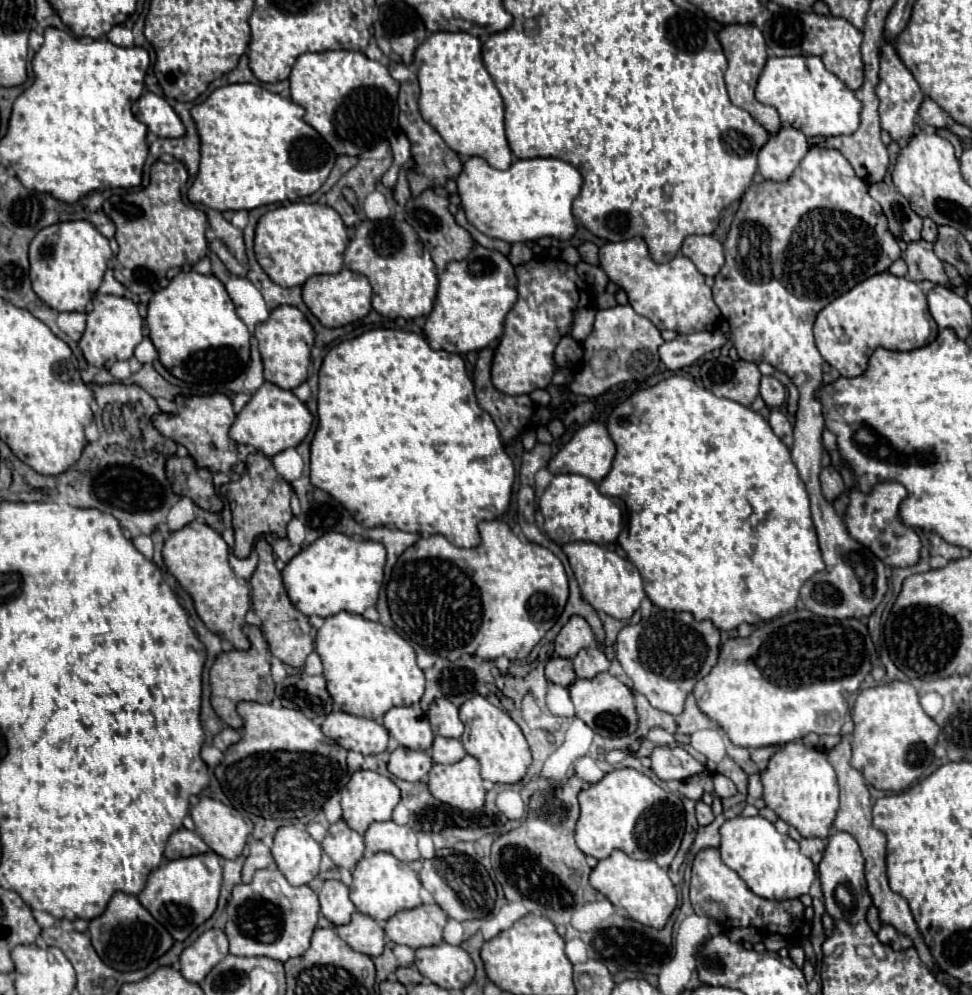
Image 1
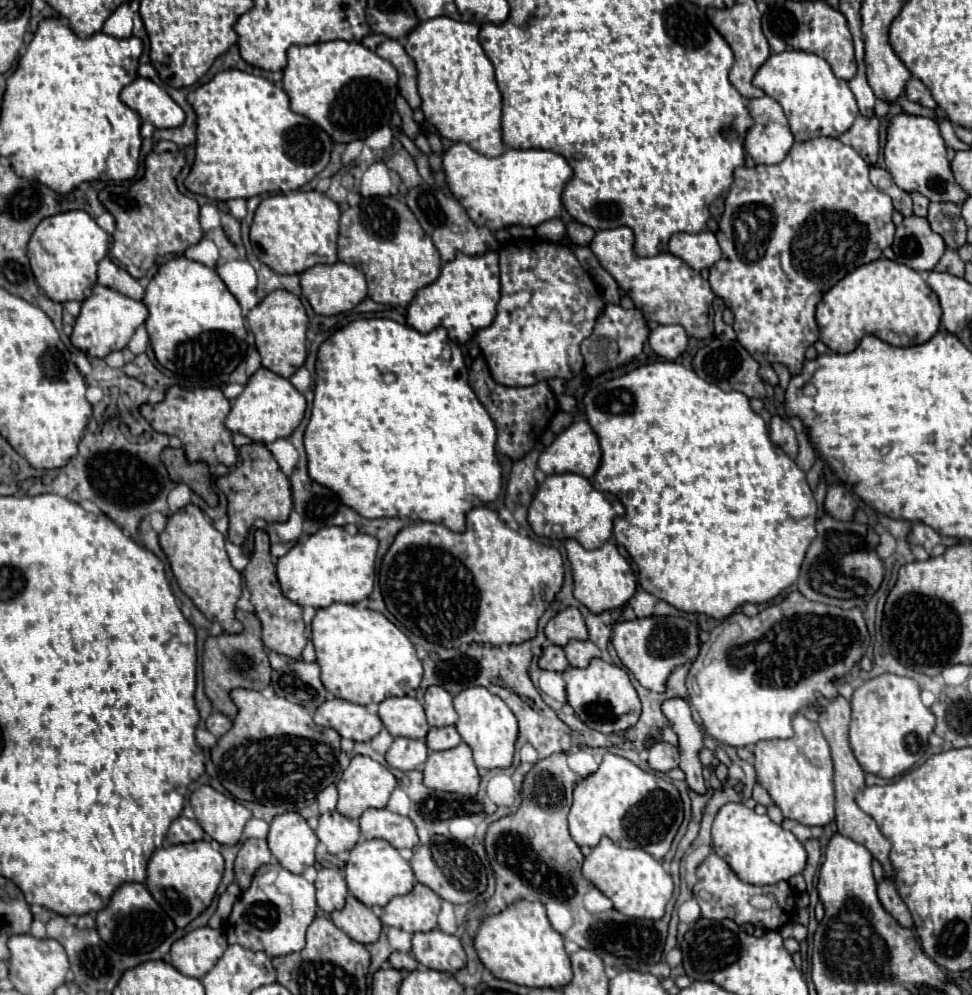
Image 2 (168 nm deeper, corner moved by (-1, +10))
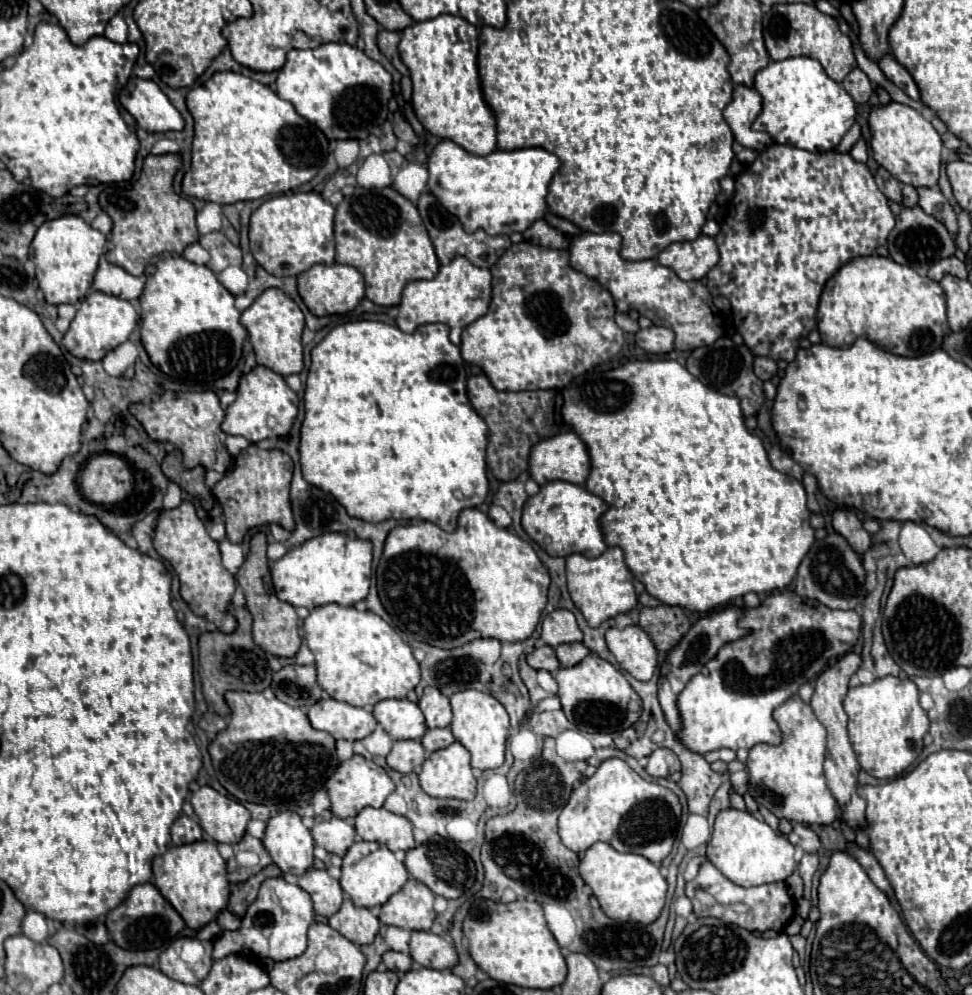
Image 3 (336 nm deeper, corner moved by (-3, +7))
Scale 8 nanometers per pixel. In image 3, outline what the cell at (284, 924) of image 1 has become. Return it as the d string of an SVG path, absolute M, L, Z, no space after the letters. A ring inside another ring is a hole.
M267 878L257 894L257 900L247 908L241 926L233 932L223 932L215 942L241 942L241 950L251 950L261 958L289 960L297 958L307 948L307 930L315 922L313 902L297 884L283 884L281 878ZM275 888L275 898L271 890Z

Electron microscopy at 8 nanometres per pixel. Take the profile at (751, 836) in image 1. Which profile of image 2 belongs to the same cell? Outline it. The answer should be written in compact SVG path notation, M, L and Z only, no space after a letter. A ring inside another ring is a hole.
M743 803L723 805L713 821L711 833L713 851L727 861L727 865L743 883L773 885L801 873L807 865L807 853L803 849L803 843L799 843L793 833L773 823L767 815L757 815Z

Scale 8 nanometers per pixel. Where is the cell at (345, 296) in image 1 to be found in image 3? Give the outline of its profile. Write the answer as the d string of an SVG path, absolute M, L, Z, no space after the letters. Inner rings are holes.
M315 264L307 272L297 276L297 286L305 306L315 316L333 316L333 314L351 312L365 298L363 276L353 266L347 266L347 264L333 264L333 266Z

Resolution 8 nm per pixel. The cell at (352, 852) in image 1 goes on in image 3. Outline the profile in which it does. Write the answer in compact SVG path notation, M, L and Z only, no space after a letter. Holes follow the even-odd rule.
M331 816L327 820L317 822L311 828L311 834L319 846L323 846L329 854L337 856L343 856L355 842L355 826L339 816Z

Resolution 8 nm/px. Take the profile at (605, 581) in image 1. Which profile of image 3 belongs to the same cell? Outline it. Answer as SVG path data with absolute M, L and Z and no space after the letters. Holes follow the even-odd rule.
M607 548L597 558L587 558L583 554L567 556L567 586L569 586L571 600L583 612L583 616L591 628L597 628L603 620L629 612L637 606L633 574L629 572L627 564L623 560L621 548Z

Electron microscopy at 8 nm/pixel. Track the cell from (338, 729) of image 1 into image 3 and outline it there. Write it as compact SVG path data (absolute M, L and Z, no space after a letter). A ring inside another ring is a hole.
M333 698L313 704L309 710L309 720L313 728L325 730L337 740L343 738L349 742L363 740L377 728L377 720L373 714Z

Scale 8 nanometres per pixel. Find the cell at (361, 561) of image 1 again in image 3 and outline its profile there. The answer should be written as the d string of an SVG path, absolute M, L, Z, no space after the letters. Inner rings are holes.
M329 532L291 548L281 560L273 564L271 580L277 598L293 604L295 608L305 606L313 610L331 602L339 606L353 606L355 602L365 600L369 594L371 560L373 544L369 540Z

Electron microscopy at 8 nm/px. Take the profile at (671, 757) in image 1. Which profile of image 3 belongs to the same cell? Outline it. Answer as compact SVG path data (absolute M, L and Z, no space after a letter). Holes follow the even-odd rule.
M657 748L649 756L649 764L645 768L653 778L667 778L673 770L679 770L679 758L669 748Z

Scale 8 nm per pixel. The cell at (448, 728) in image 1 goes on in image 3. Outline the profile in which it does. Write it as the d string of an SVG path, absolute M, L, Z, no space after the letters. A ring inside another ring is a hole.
M433 686L425 688L425 692L423 692L421 700L419 700L419 708L421 708L429 728L443 728L443 726L449 726L451 720L453 720L449 698L443 696Z

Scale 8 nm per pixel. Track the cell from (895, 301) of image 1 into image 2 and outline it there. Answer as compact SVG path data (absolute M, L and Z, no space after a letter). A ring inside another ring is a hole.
M881 257L857 267L823 295L817 303L817 325L821 341L835 353L853 351L867 333L895 347L913 347L939 331L941 307L937 295L917 271Z

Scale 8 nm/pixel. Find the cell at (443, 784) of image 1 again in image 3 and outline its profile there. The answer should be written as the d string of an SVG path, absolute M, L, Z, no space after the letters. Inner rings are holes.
M459 742L431 752L419 774L421 788L433 798L473 800L477 792L477 780L469 760L469 750Z

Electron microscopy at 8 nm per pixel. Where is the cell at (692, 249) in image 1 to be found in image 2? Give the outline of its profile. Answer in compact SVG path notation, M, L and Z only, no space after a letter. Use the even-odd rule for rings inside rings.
M677 233L669 239L669 253L683 259L691 269L703 271L721 259L721 249L715 239L715 233Z

